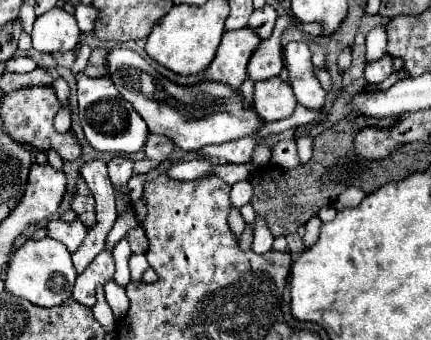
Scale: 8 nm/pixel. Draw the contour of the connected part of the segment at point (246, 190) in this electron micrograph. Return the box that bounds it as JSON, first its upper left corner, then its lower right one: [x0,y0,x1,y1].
[231,179,253,207]

